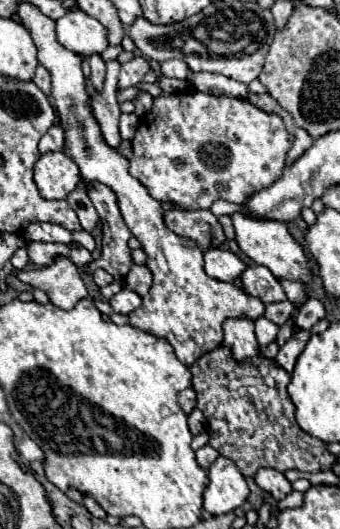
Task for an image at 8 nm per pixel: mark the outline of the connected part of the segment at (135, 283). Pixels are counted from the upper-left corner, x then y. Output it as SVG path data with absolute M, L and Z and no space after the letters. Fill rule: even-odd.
M133 264L129 274L125 276L125 288L127 290L133 290L137 292L139 296L145 296L151 288L151 272L147 266L139 266L139 264Z

